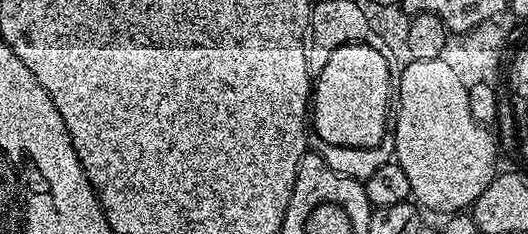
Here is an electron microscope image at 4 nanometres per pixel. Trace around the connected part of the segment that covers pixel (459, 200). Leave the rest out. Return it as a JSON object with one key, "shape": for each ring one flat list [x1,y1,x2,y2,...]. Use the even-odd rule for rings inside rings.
{"shape":[[442,60,407,61,404,72,398,76,398,111,394,116,396,142,394,160,406,170,406,179,410,181,411,199,421,209,432,212,456,214,467,209,486,190,486,186,497,175,496,140,489,129,479,124,470,114,468,88,458,80]]}

